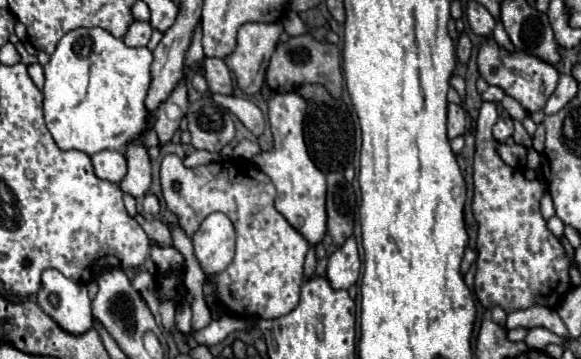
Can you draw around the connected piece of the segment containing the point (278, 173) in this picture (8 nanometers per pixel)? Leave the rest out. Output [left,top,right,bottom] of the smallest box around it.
[252,92,326,244]

